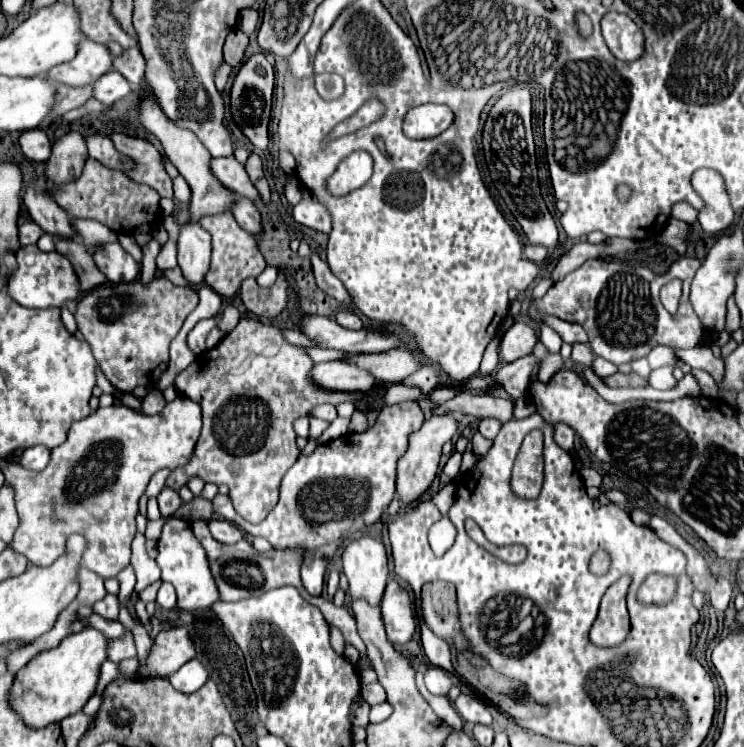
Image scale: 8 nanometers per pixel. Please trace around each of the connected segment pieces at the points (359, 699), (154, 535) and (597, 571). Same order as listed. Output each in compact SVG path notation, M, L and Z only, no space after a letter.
M358 693L354 703L352 703L352 723L354 725L360 725L360 727L368 727L368 713L370 713L370 707L368 703L364 701L364 697Z
M161 517L156 521L148 520L145 530L145 537L147 539L158 540L161 535L161 531L164 526L164 523L166 523L168 519L170 519L170 517L169 518Z
M598 551L594 553L594 557L590 559L590 573L594 575L604 575L610 567L610 555L606 551Z

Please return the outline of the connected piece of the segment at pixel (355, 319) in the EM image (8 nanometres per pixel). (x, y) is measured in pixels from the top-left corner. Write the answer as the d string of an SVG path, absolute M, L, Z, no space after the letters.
M350 311L338 313L338 315L336 315L336 321L338 321L342 327L346 327L346 329L362 329L360 317L358 317L356 313L350 313Z

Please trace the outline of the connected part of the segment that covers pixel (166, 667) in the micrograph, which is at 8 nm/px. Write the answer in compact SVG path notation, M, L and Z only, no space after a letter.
M184 627L160 631L150 647L146 661L138 663L136 673L144 679L168 677L188 659L194 659L194 655L196 655L194 645Z

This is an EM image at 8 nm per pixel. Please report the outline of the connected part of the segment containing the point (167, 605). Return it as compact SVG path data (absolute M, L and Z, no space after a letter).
M162 583L162 587L158 589L156 603L158 603L162 609L172 609L172 607L176 607L176 591L174 591L174 587L168 585L168 583Z

